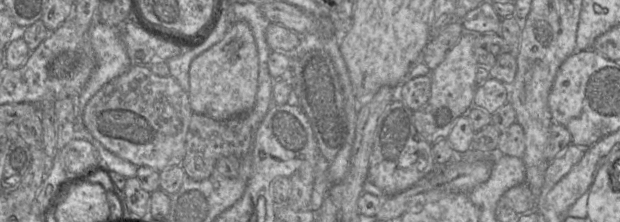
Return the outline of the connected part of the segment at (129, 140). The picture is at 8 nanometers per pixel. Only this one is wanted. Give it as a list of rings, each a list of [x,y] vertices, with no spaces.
[[[132,65],[126,73],[106,83],[90,98],[80,111],[80,122],[111,153],[137,167],[149,167],[161,172],[172,166],[181,166],[192,115],[189,95],[173,77],[161,77],[145,66]]]

